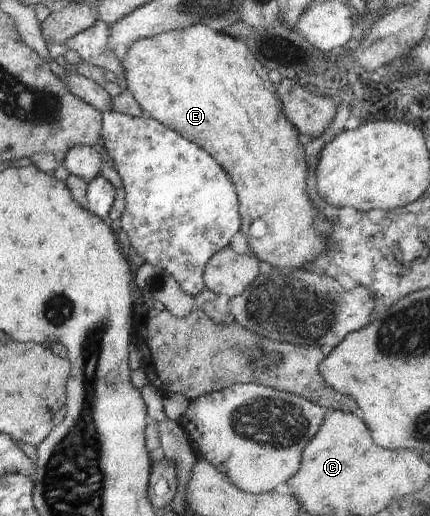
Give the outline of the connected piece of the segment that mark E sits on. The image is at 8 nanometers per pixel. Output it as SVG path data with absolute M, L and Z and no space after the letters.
M198 23L138 39L130 49L122 52L121 58L126 69L128 89L140 102L146 115L208 151L208 155L212 155L230 175L232 183L236 175L241 215L239 233L248 239L250 249L260 261L266 261L278 270L302 270L306 263L324 254L326 238L318 233L316 227L318 208L304 189L308 175L304 145L298 141L298 130L285 116L282 102L278 99L277 85L272 83L268 71L254 59L242 39L214 31L208 24Z

